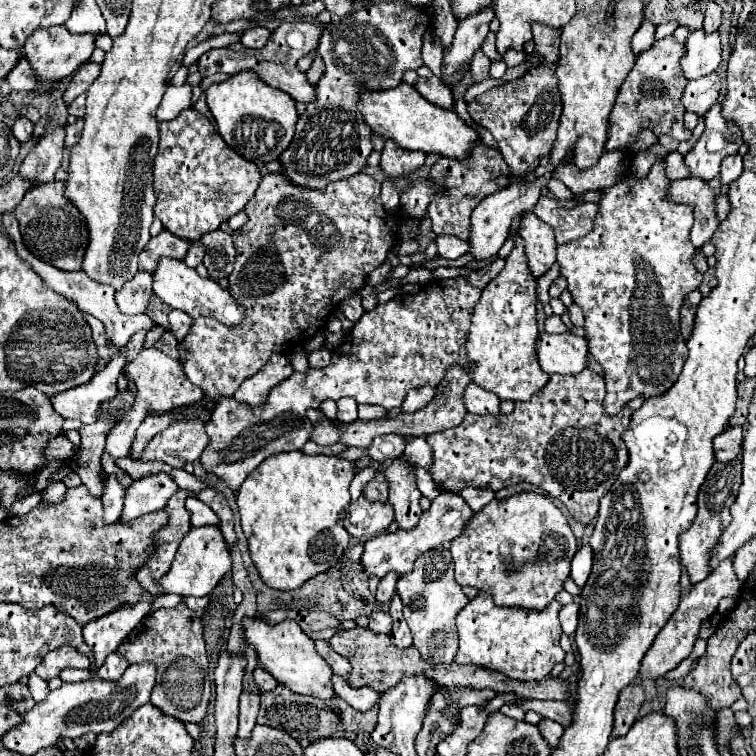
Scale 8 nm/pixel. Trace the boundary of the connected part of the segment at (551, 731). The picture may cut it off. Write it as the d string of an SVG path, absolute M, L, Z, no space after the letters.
M542 720L540 724L538 724L538 728L540 728L540 732L542 732L542 736L546 738L546 742L554 748L554 744L558 744L558 740L560 740L560 736L562 736L562 732L564 732L564 728L558 724L558 722L552 722L552 720Z

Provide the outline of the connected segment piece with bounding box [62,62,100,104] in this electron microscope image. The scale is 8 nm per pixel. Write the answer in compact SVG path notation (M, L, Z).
M90 62L90 64L84 64L84 66L76 72L76 76L72 78L72 82L70 82L68 90L64 92L62 100L64 100L66 104L70 104L74 98L78 98L80 94L88 92L90 84L96 80L98 74L100 74L100 66L98 66L98 64L92 64L92 62Z

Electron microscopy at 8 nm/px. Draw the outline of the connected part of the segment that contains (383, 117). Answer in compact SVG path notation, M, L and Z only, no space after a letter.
M400 82L396 88L388 90L360 90L356 106L374 134L390 138L392 142L406 150L434 152L440 156L462 160L462 156L468 156L470 146L474 142L480 142L478 132L470 128L462 118L458 118L456 112L442 110L430 104L406 82Z

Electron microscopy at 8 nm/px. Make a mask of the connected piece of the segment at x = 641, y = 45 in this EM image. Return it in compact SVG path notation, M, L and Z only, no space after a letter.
M644 20L642 26L638 28L638 32L632 36L632 50L638 56L640 52L648 50L652 44L654 44L654 24Z

